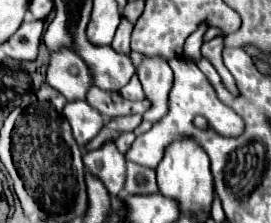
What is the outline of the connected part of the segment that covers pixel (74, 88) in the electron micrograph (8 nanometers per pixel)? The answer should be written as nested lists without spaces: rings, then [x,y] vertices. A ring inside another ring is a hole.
[[[70,48],[52,54],[46,80],[70,102],[84,100],[86,92],[90,90],[90,70],[86,68],[86,64],[82,64],[82,60],[78,60],[76,52]]]

